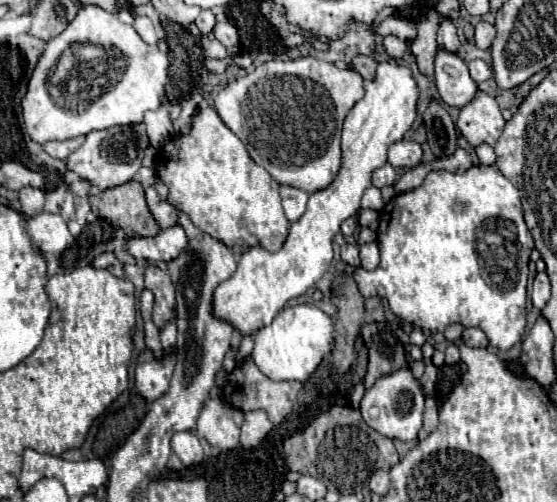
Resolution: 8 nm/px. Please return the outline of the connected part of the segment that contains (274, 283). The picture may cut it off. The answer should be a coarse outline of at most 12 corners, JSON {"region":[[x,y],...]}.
{"region":[[377,65],[345,119],[331,185],[279,251],[251,247],[215,289],[243,335],[331,265],[341,223],[415,121],[409,67]]}

